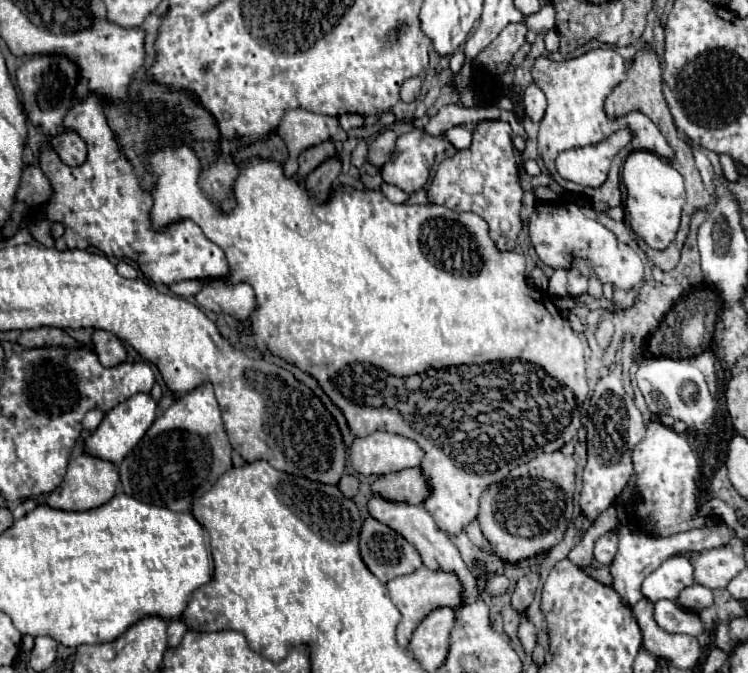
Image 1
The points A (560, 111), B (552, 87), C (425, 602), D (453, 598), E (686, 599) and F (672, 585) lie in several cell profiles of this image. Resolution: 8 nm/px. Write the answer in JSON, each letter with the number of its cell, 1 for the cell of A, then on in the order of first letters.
{"A":1,"B":1,"C":2,"D":2,"E":3,"F":4}

